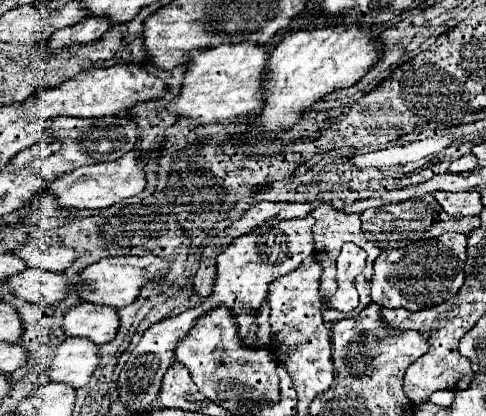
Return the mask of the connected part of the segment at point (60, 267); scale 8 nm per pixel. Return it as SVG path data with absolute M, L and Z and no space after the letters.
M31 240L17 248L17 256L25 260L29 268L39 266L51 272L63 272L75 260L75 250L65 246L47 246L41 240Z

